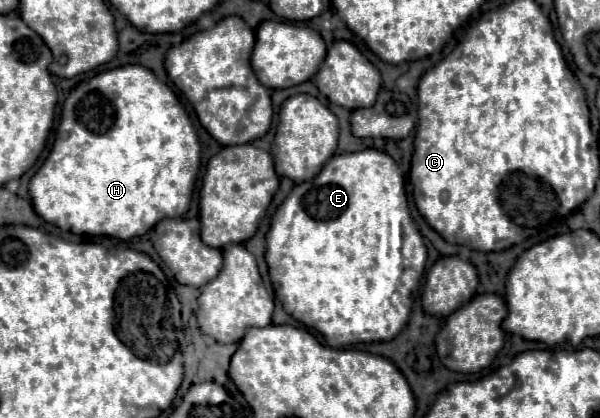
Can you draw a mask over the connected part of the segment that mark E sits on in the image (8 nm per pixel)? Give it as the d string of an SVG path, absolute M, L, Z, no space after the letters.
M363 149L357 153L337 153L333 155L323 171L313 177L311 181L305 181L301 185L295 185L289 197L277 207L275 215L271 217L271 225L267 231L267 251L265 261L269 265L269 277L275 289L277 299L283 303L283 309L303 325L319 331L331 347L345 347L353 343L371 343L371 341L391 341L403 327L405 327L414 294L417 291L419 280L425 272L427 261L427 249L423 243L423 237L411 218L407 197L405 197L405 178L399 165L383 151L377 149Z

